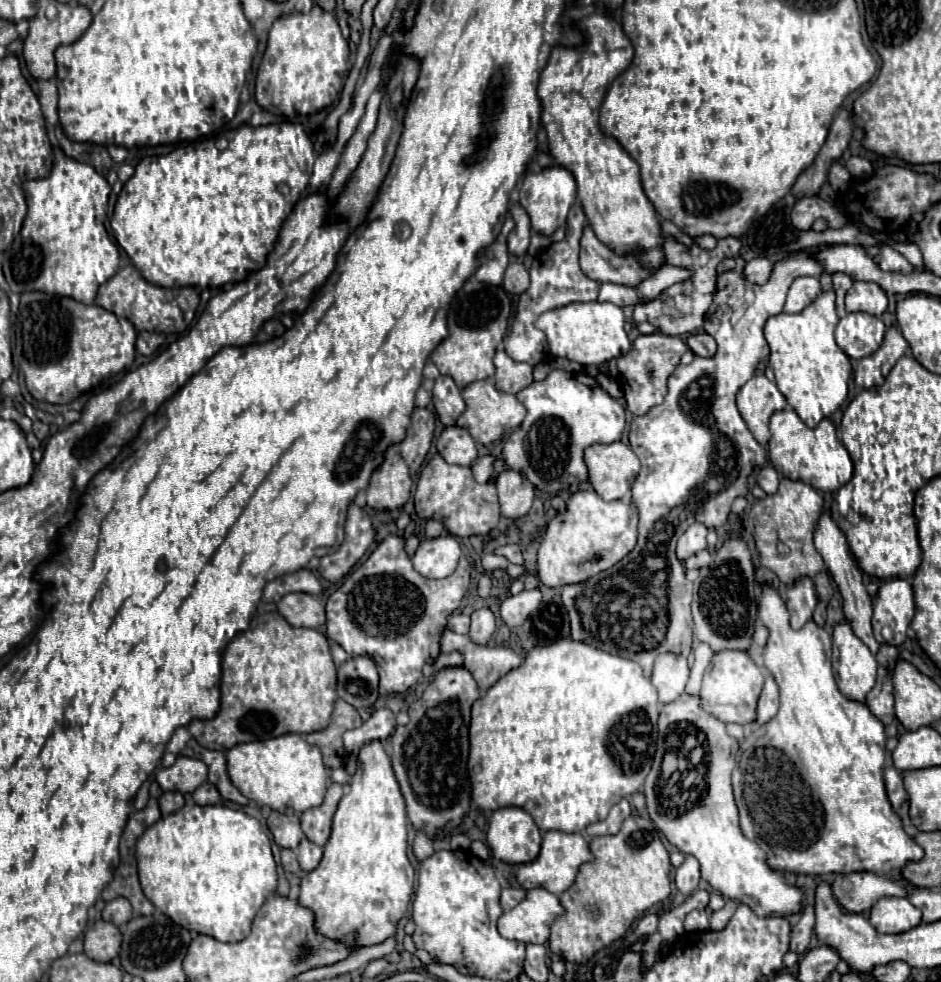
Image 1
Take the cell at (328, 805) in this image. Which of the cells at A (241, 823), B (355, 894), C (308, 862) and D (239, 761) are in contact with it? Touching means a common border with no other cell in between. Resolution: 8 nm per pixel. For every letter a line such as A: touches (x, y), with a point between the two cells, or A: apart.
A: apart
B: touches (334, 814)
C: touches (312, 841)
D: touches (319, 804)

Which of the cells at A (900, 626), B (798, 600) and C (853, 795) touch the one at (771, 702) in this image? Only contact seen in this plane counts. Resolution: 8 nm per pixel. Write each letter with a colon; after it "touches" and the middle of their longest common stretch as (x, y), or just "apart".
A: apart
B: apart
C: touches (779, 699)

